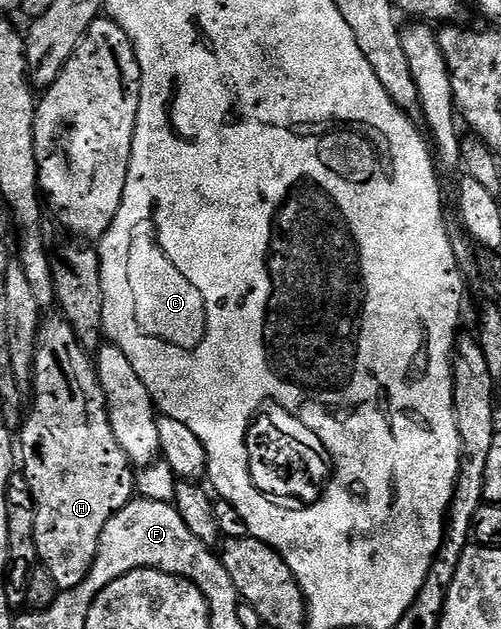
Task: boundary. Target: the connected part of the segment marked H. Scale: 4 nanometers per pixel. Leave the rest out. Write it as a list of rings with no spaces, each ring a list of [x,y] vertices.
[[[58,320],[58,322],[46,321],[42,325],[41,333],[37,335],[37,355],[33,365],[32,394],[33,411],[30,412],[29,419],[26,420],[25,427],[21,430],[21,438],[19,434],[19,470],[21,466],[22,472],[25,473],[25,482],[29,485],[30,492],[33,493],[33,546],[37,549],[38,559],[36,561],[47,568],[47,572],[55,580],[58,591],[70,590],[79,584],[83,584],[87,572],[91,572],[91,564],[95,560],[99,548],[99,536],[103,532],[107,520],[111,520],[111,516],[122,510],[134,497],[135,470],[129,458],[119,446],[118,441],[115,440],[115,434],[109,423],[109,405],[105,403],[105,393],[97,375],[94,359],[91,357],[90,351],[84,350],[79,344],[79,340],[69,322],[64,320]]]

